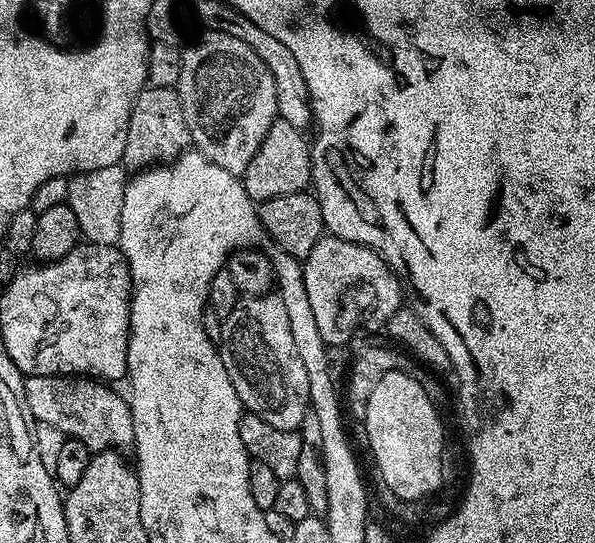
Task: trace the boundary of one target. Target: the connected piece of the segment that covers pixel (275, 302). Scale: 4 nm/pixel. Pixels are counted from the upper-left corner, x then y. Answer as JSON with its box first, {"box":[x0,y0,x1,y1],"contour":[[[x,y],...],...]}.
{"box":[218,291,311,431],"contour":[[[274,291],[262,297],[242,297],[222,322],[223,339],[218,344],[224,371],[236,387],[236,395],[247,413],[260,415],[272,427],[298,431],[311,408],[308,371],[296,352],[296,339],[288,324],[284,299]]]}

